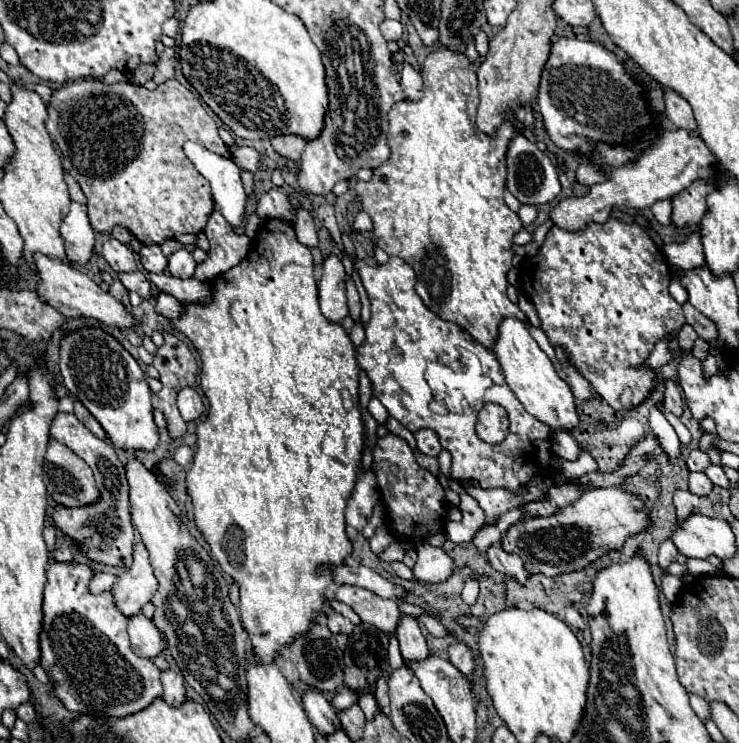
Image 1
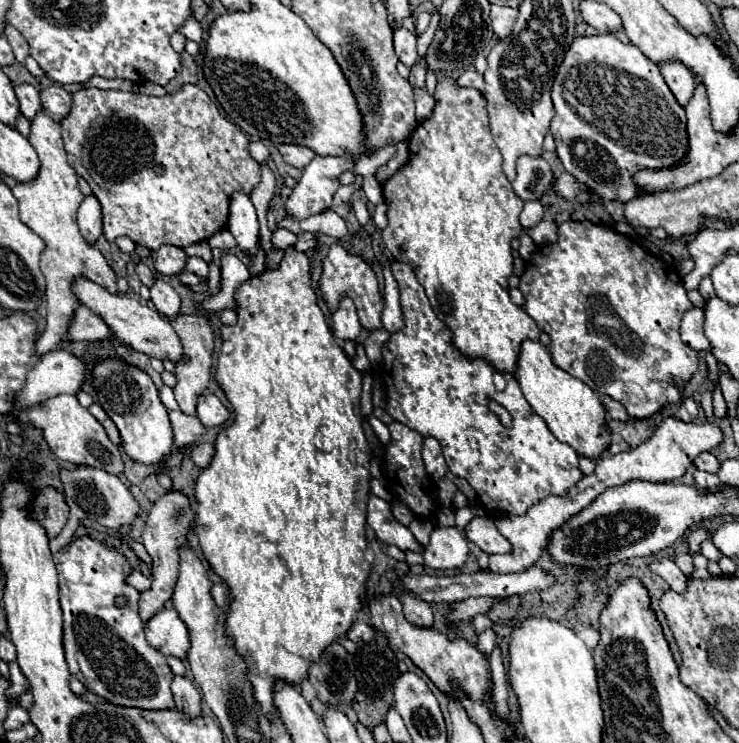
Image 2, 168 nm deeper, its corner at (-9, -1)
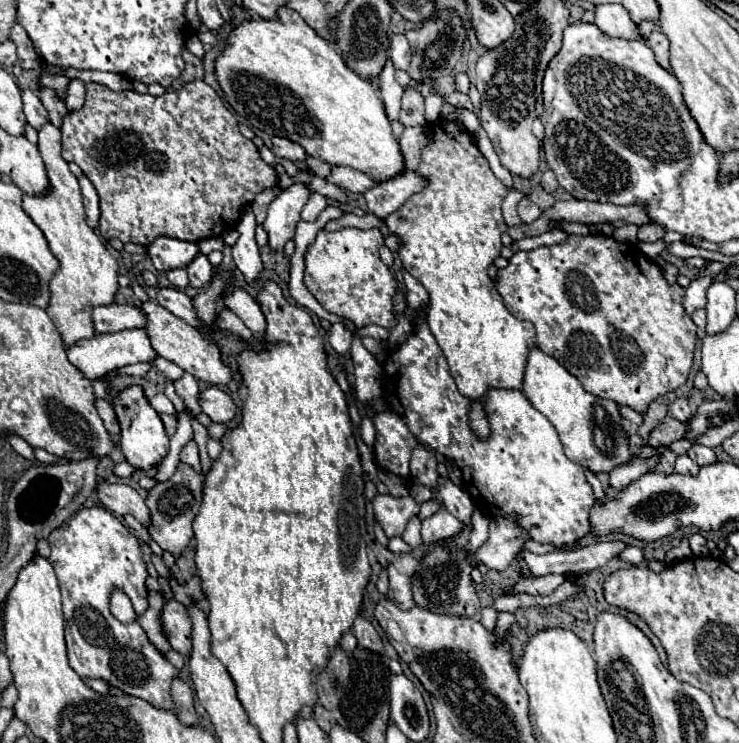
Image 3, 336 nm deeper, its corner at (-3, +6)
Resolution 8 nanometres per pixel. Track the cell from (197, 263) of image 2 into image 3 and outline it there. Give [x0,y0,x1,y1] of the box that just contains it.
[186,254,212,288]

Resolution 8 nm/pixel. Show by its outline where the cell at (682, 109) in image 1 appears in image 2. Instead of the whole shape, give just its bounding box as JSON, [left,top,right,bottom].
[660,61,696,105]

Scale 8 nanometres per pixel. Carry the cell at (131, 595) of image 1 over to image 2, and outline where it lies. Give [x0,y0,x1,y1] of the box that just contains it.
[140,489,194,621]

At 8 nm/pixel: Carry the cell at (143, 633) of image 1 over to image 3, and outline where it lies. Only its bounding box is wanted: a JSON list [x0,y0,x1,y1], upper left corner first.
[160,600,192,656]

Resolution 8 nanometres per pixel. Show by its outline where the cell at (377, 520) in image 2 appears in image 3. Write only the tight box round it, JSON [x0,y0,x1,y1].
[372,494,420,538]

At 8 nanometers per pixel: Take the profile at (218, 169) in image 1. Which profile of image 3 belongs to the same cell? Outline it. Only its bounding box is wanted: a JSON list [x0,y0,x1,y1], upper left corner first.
[232,208,262,282]

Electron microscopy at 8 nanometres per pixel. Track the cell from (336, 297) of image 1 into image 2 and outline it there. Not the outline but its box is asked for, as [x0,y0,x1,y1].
[332,297,362,339]

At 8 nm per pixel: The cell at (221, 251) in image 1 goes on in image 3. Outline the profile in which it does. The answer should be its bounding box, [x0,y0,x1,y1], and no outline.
[166,268,188,288]

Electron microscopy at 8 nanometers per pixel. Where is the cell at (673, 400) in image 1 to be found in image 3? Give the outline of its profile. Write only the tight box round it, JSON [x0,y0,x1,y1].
[670,396,692,422]

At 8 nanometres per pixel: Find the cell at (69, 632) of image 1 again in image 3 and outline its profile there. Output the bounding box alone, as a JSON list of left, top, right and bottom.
[48,506,180,710]

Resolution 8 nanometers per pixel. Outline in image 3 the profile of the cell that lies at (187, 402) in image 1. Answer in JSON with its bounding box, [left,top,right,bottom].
[200,386,236,422]

